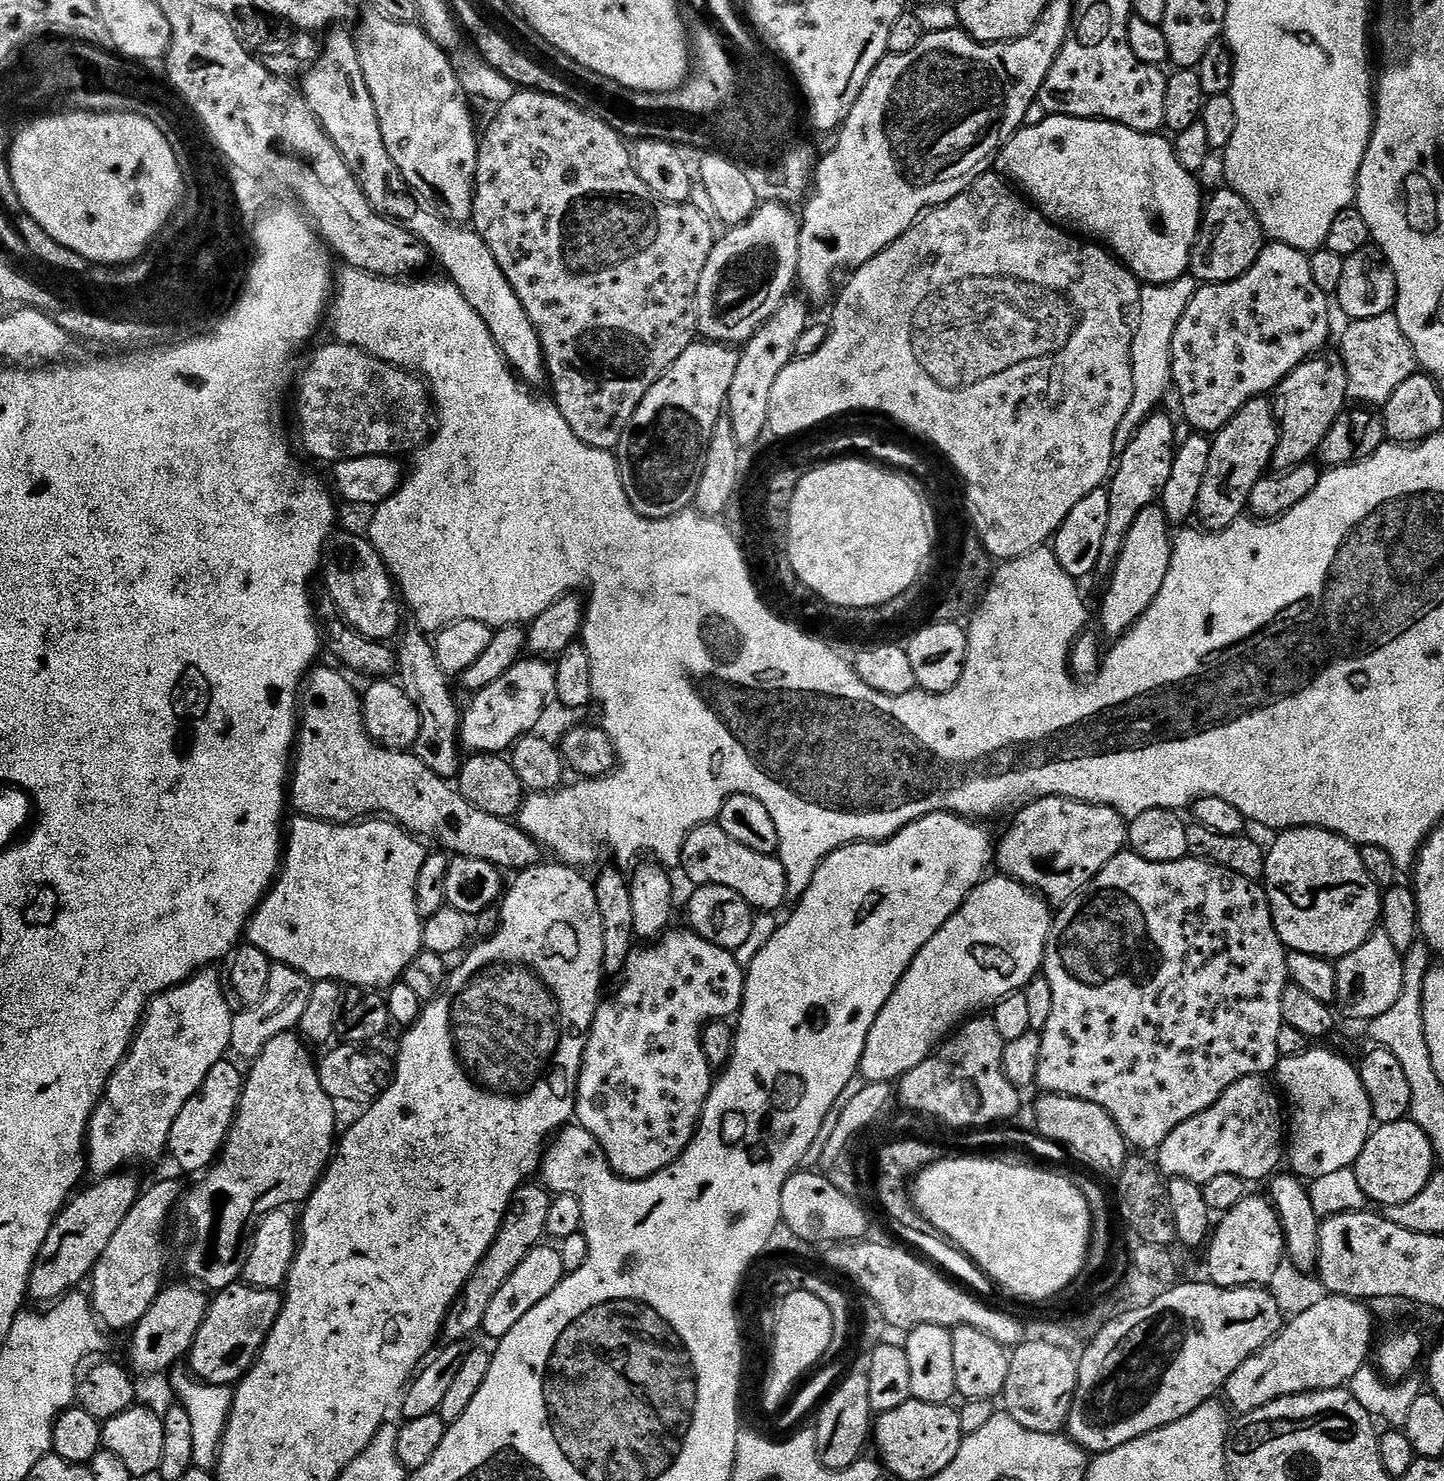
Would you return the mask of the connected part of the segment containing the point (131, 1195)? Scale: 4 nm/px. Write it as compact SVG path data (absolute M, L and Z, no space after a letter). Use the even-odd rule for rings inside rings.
M121 1170L115 1176L97 1179L92 1182L96 1184L90 1185L88 1189L85 1187L65 1204L50 1234L46 1234L46 1242L42 1242L42 1250L36 1256L36 1264L32 1268L28 1295L33 1301L55 1302L61 1296L79 1289L80 1283L83 1280L85 1283L91 1277L92 1268L98 1258L102 1258L102 1250L106 1250L110 1238L114 1238L118 1226L122 1226L126 1214L130 1214L134 1202L140 1197L142 1183L138 1177L128 1174Z

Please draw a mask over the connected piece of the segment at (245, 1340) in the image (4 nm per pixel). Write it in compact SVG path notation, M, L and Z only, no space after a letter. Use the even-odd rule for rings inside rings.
M237 1282L226 1286L222 1291L211 1297L208 1305L208 1313L198 1330L198 1334L192 1343L186 1357L191 1375L199 1380L201 1384L213 1384L227 1388L240 1383L240 1379L252 1369L252 1363L260 1354L260 1347L266 1342L274 1322L278 1318L282 1307L282 1296L275 1288L262 1290L261 1288L250 1288L243 1282Z

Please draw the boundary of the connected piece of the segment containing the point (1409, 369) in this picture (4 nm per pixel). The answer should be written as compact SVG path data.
M1393 311L1375 318L1354 320L1347 326L1340 355L1347 366L1348 397L1368 406L1382 406L1393 396L1394 390L1419 369L1413 344L1406 338Z

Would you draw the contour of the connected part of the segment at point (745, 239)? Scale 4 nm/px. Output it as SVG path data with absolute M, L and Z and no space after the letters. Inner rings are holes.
M761 203L752 217L744 224L727 229L717 239L706 270L702 270L702 282L698 282L698 332L705 341L740 346L749 341L762 325L771 318L778 306L793 291L798 277L798 250L800 249L800 222L791 207L781 203Z

